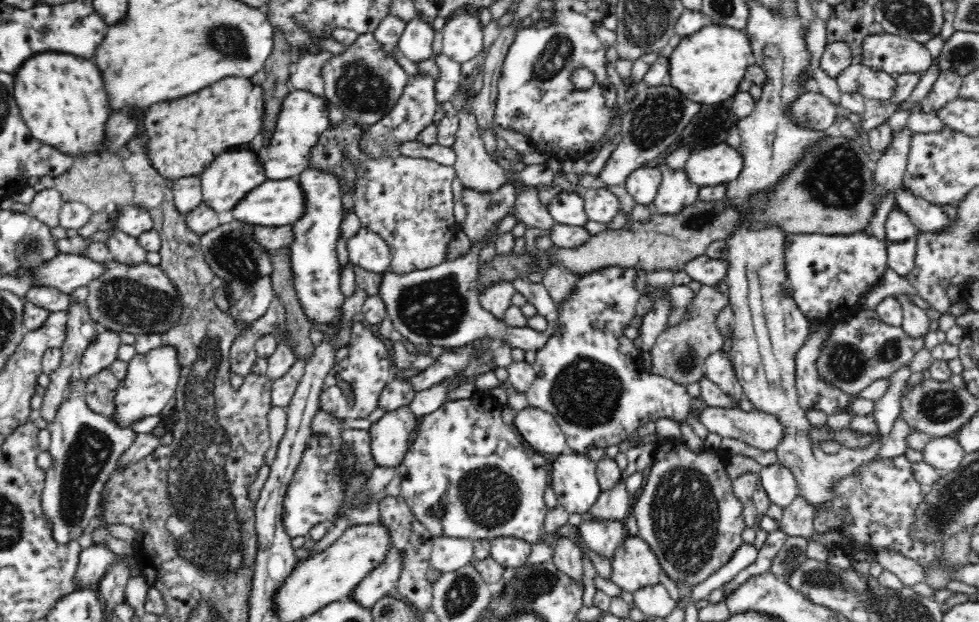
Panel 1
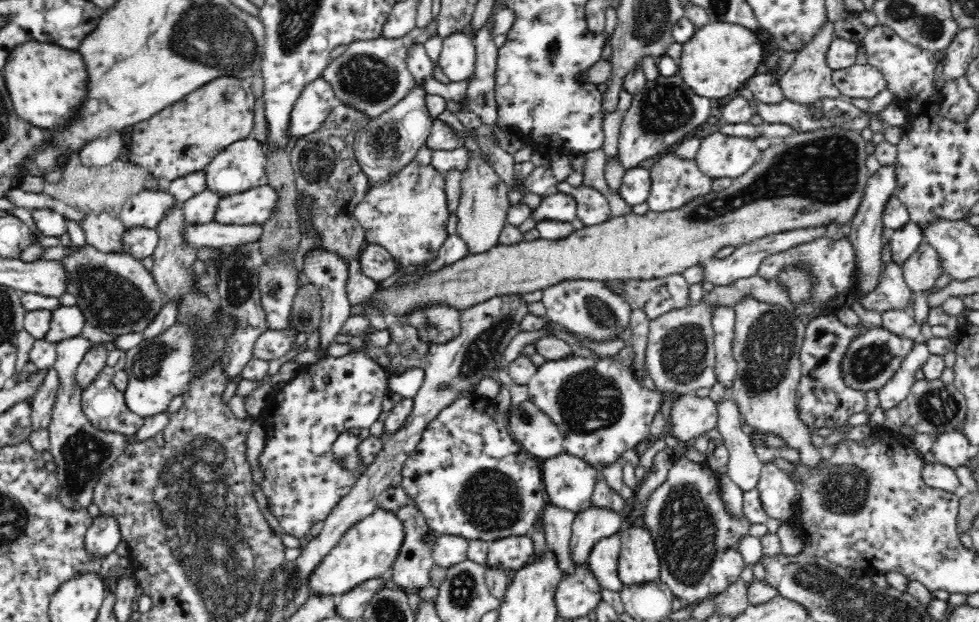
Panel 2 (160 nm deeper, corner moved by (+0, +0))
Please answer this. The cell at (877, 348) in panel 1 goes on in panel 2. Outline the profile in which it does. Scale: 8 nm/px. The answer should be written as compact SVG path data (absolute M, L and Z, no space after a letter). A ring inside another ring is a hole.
M883 326L861 334L850 343L841 362L846 386L862 391L877 391L882 388L901 367L902 361L912 346L914 346L912 339L894 335Z

